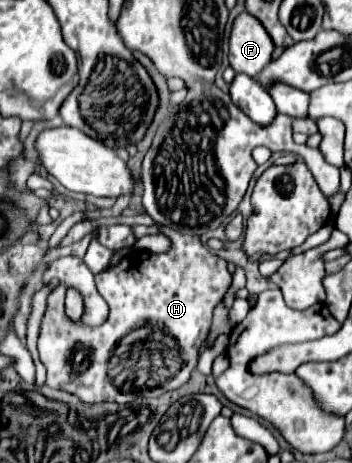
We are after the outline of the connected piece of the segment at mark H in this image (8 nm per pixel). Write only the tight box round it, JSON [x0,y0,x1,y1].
[39,228,231,404]

